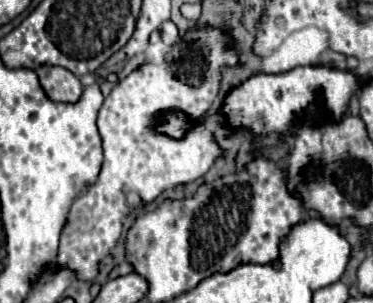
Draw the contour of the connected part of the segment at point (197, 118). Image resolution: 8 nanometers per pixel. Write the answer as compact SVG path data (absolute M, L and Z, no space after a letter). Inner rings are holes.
M211 24L197 26L181 36L161 64L141 64L111 90L97 116L105 154L101 174L99 180L75 200L61 232L59 254L53 268L67 268L77 280L93 282L99 274L99 262L121 238L123 220L133 214L133 208L127 204L129 192L137 192L143 204L151 204L167 188L195 182L211 170L225 150L217 144L213 132L207 130L205 118L219 96L223 70L239 64L239 50L229 30ZM175 110L193 122L179 140L155 130L157 116Z

